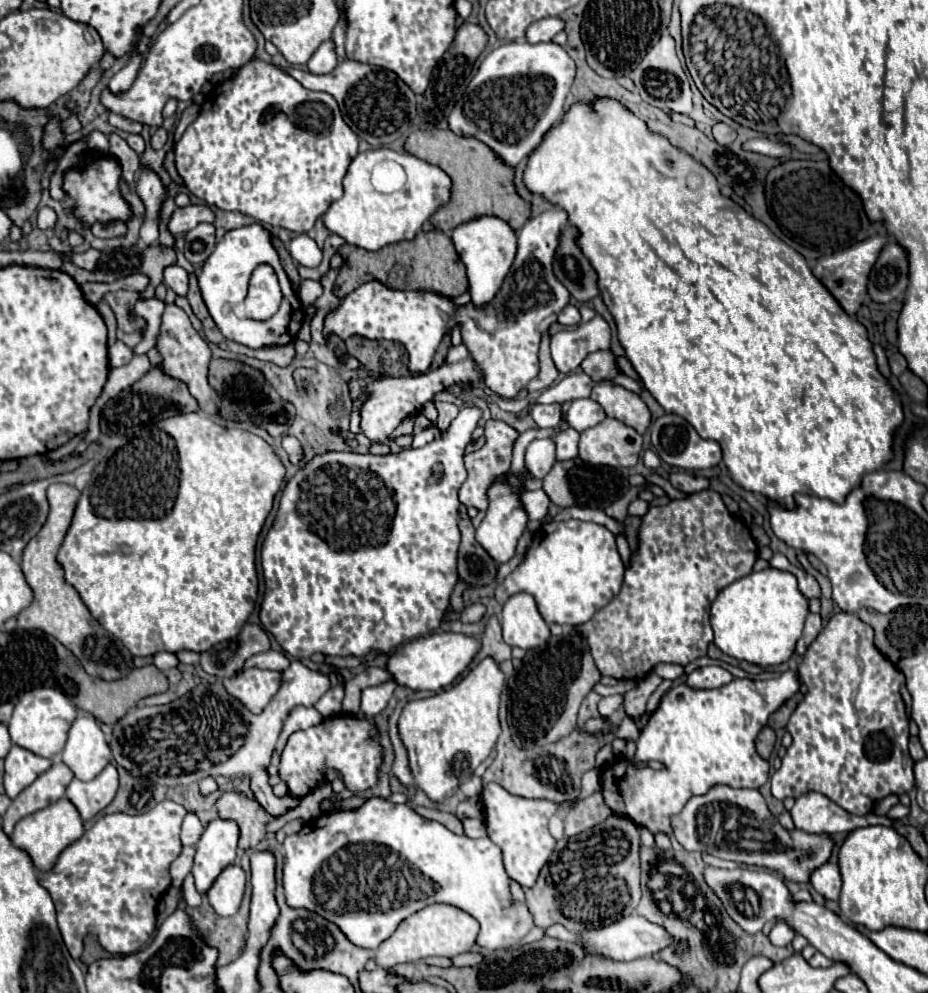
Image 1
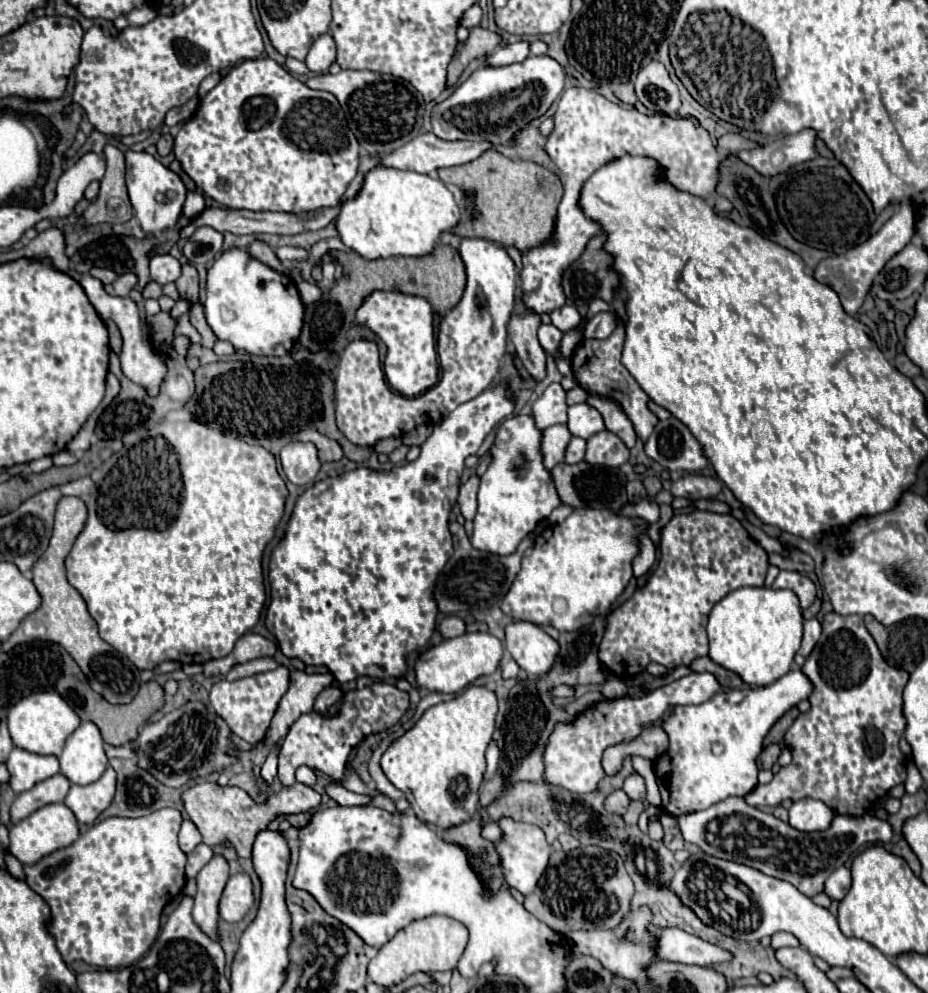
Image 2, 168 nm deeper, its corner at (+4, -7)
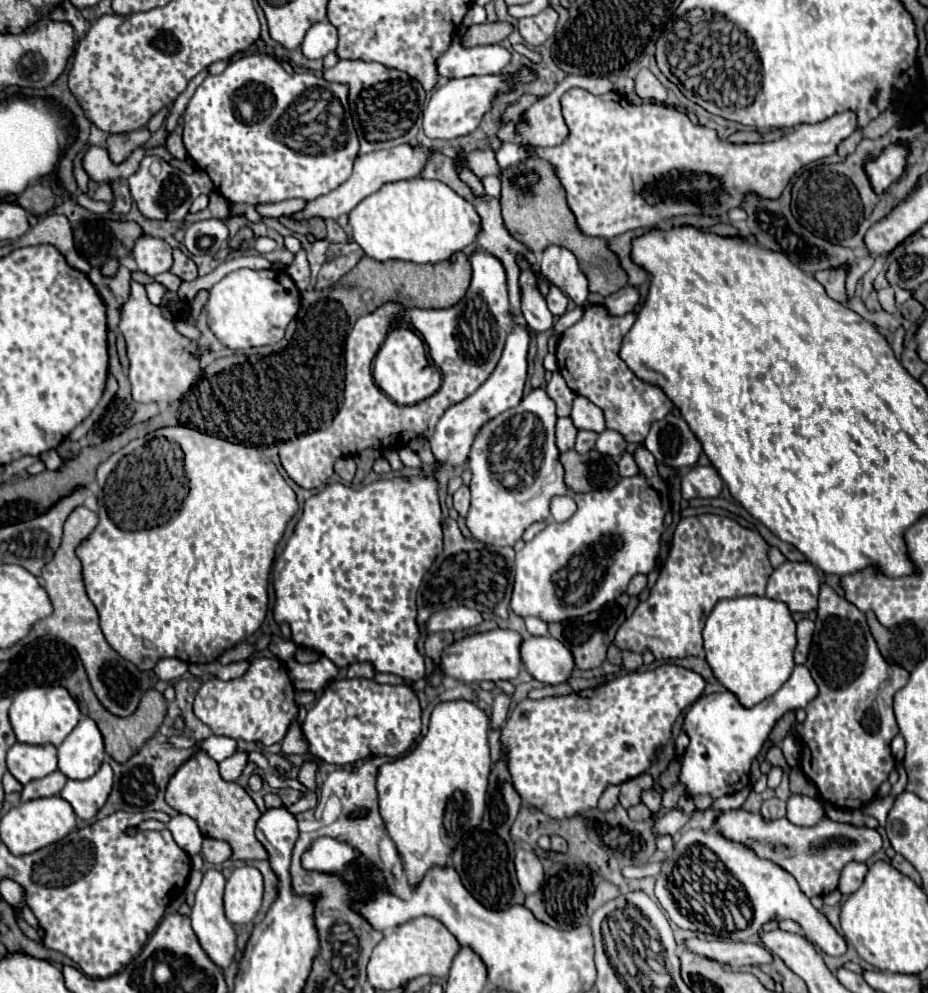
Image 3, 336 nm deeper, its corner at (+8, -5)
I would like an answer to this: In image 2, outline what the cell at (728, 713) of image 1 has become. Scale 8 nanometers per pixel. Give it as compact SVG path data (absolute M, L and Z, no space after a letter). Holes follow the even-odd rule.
M793 668L791 672L787 672L785 676L781 676L769 686L717 692L703 704L675 706L673 712L661 722L661 728L669 736L669 746L655 760L655 776L663 800L661 810L671 816L677 816L695 810L705 810L729 796L747 796L757 786L759 768L755 760L763 748L765 734L791 706L797 706L801 700L809 698L811 690L813 684L809 682L809 678L799 668Z

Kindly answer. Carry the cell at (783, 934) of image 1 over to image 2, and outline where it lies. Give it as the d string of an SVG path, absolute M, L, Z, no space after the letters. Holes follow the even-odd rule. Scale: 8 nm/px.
M777 932L777 934L771 936L771 948L773 950L785 948L785 946L793 946L795 948L795 946L799 946L799 940L789 932Z

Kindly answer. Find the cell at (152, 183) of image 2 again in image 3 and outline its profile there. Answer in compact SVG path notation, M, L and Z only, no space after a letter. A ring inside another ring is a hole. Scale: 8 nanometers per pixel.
M145 156L139 170L127 178L131 186L131 196L137 202L137 208L143 216L151 220L183 220L189 214L191 202L199 194L211 194L215 190L205 170L195 170L193 174L185 174L179 168L169 166L159 156Z

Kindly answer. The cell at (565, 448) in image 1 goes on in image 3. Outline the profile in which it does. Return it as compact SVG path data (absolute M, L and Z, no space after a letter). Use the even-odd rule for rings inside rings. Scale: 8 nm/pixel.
M579 430L579 434L577 434L577 442L575 442L575 450L579 452L579 454L585 454L585 452L589 452L593 446L595 446L595 442L597 442L597 432L589 432L589 430Z

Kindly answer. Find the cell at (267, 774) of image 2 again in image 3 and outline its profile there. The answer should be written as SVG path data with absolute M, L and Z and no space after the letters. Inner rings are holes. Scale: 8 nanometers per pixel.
M295 718L295 722L289 726L289 732L285 736L285 740L281 742L281 748L283 748L283 754L289 754L287 750L295 750L295 754L305 754L309 750L309 744L307 740L303 738L303 728L301 728L301 722Z

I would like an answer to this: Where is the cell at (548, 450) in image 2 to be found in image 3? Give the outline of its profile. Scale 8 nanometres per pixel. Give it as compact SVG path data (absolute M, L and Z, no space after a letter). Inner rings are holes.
M559 418L557 420L557 448L561 452L567 452L575 446L575 438L577 438L577 428L573 424L571 418Z

